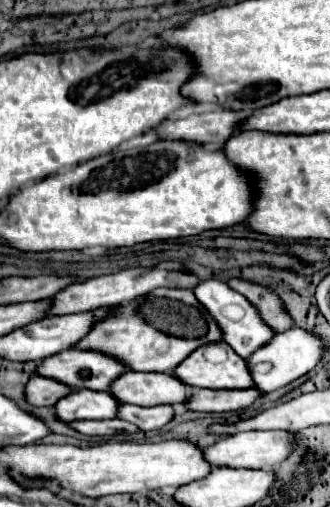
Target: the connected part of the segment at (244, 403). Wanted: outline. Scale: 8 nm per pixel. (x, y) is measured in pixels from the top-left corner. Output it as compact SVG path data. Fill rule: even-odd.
M256 387L250 389L194 389L188 407L192 411L208 411L208 413L224 413L224 411L240 411L250 407L262 393Z

